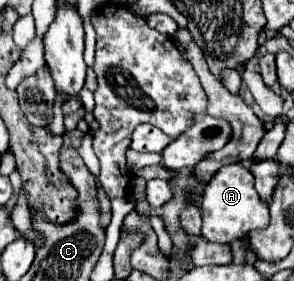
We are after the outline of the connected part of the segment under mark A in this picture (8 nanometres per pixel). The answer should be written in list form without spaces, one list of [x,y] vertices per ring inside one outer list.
[[[241,163],[221,167],[211,183],[205,187],[201,199],[201,215],[203,215],[203,237],[215,243],[231,243],[241,239],[245,233],[253,229],[267,227],[269,221],[269,203],[265,203],[253,187],[253,175]]]

